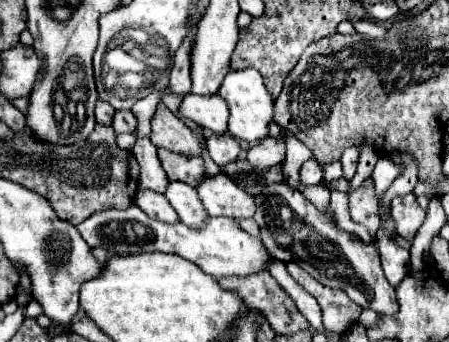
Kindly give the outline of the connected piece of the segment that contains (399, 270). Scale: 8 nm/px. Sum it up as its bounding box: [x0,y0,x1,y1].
[378,217,410,287]

